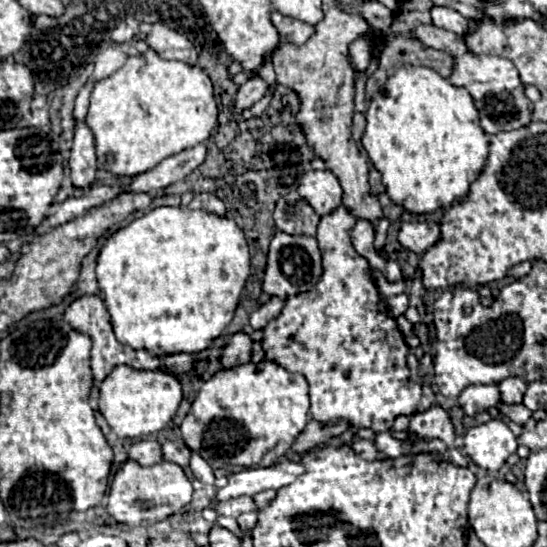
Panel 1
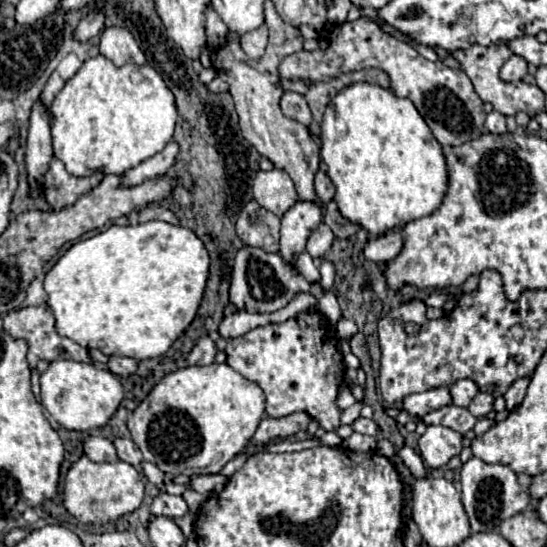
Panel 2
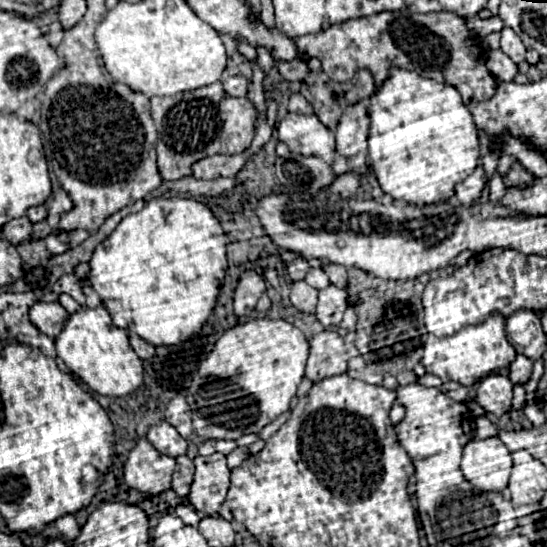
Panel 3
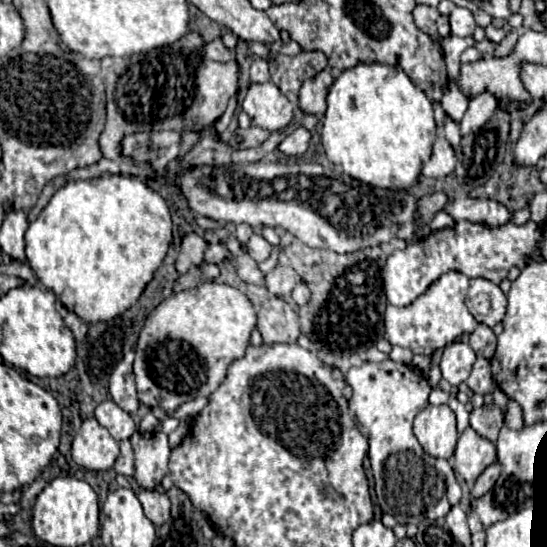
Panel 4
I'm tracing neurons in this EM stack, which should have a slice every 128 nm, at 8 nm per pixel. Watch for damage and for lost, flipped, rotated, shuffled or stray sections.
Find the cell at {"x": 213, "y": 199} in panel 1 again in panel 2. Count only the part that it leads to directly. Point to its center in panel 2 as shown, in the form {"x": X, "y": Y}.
{"x": 150, "y": 213}

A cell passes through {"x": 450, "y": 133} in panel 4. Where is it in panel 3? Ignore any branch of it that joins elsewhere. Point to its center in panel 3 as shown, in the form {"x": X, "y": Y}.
{"x": 498, "y": 188}

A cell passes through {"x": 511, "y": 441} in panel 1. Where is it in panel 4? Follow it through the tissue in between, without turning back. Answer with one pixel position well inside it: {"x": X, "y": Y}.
{"x": 456, "y": 363}

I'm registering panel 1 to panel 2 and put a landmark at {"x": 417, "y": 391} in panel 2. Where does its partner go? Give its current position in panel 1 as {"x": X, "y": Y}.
{"x": 471, "y": 381}

